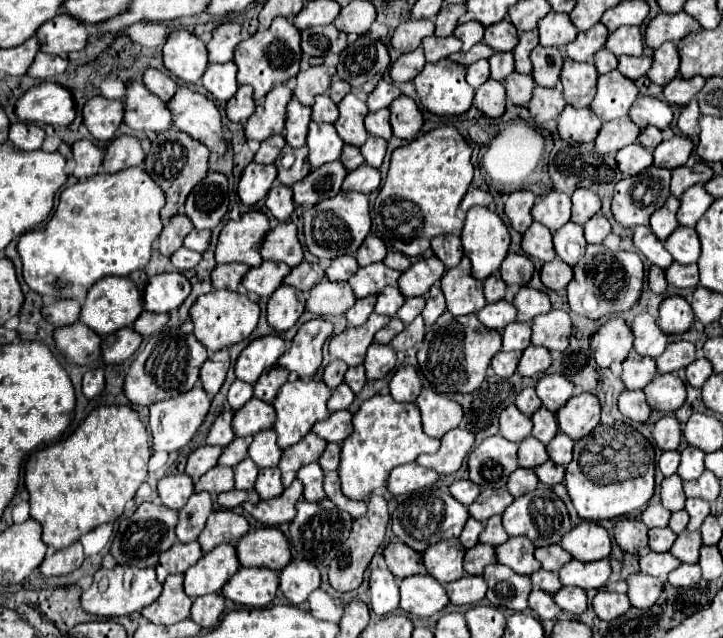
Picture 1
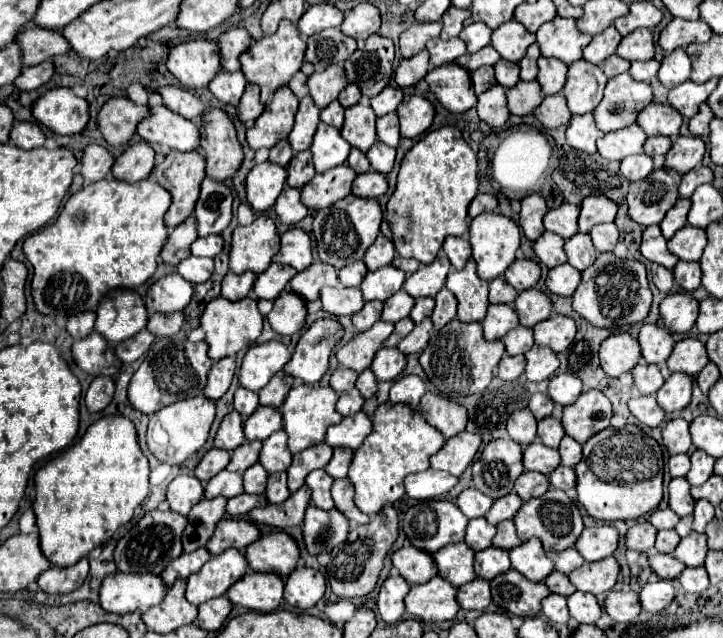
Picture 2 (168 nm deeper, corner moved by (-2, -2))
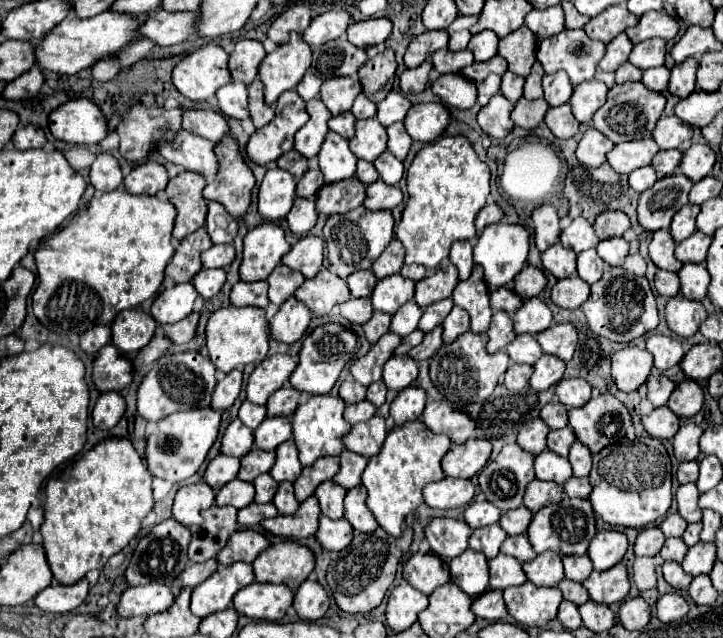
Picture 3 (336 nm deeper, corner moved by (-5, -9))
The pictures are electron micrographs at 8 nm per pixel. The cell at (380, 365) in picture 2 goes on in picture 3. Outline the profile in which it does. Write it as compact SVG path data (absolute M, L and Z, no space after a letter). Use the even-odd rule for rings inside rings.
M393 356L383 368L383 380L389 390L403 390L417 378L417 364L409 356Z

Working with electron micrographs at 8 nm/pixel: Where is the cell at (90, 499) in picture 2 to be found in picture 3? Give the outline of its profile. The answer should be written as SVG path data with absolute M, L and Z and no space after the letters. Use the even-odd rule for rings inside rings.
M109 438L99 442L73 464L63 468L57 480L55 476L49 478L45 496L45 520L39 532L43 536L43 548L47 552L47 562L51 566L53 578L59 584L75 584L89 570L101 570L113 554L121 552L139 534L143 518L153 508L151 474L147 472L147 466L135 452L133 444L125 438Z

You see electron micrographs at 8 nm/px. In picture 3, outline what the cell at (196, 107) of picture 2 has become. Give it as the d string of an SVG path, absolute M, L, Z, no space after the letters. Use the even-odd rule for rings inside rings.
M185 110L183 130L197 134L201 138L207 138L213 144L219 144L221 138L229 134L225 116L221 116L213 110Z

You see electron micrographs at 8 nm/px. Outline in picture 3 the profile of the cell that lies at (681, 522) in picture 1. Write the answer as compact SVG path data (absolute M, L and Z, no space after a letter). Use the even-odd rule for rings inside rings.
M697 522L697 524L689 524L689 526L687 526L687 530L685 530L685 534L681 536L681 538L683 538L683 542L685 542L687 546L697 544L697 542L699 542L699 532L701 532L701 528L703 528L703 524L701 524L701 522Z

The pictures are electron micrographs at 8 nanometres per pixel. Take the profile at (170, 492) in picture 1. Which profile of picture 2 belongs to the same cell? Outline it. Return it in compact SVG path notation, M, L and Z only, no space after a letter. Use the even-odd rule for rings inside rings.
M178 475L166 493L166 501L172 511L180 515L188 515L192 505L196 505L204 497L204 487L194 475Z

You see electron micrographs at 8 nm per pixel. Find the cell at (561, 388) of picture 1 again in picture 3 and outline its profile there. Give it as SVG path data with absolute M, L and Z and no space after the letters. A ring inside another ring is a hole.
M569 378L569 380L561 380L555 386L555 394L557 394L559 402L565 404L567 408L577 408L577 406L585 406L589 402L591 386L583 378Z

